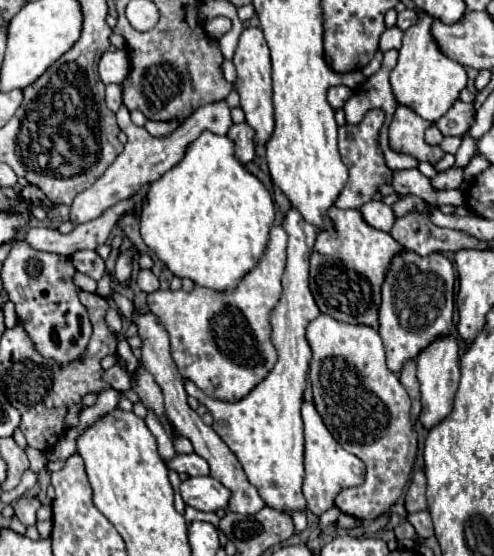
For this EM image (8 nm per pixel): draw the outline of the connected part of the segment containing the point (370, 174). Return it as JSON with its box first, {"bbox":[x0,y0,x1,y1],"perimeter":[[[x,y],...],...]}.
{"bbox":[335,110,391,210],"perimeter":[[[369,110],[359,126],[347,124],[339,128],[339,152],[343,164],[349,168],[349,182],[345,184],[343,192],[335,202],[337,208],[355,208],[355,210],[361,208],[365,202],[371,200],[371,196],[379,190],[379,186],[391,180],[391,170],[385,166],[383,152],[377,146],[377,136],[379,128],[383,126],[383,118],[385,118],[383,110]]]}

